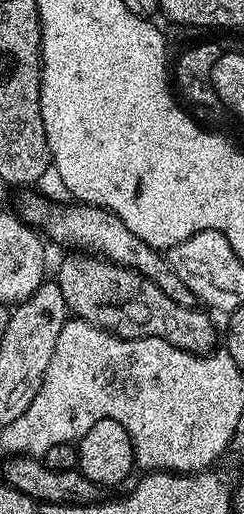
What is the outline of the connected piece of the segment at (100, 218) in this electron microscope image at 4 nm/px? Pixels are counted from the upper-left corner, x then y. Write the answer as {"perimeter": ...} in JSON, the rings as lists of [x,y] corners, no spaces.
{"perimeter":[[[24,190],[20,196],[20,209],[18,215],[25,224],[39,230],[49,241],[56,244],[65,244],[68,250],[83,250],[88,254],[95,254],[103,259],[111,260],[113,264],[121,264],[155,282],[178,306],[187,308],[200,308],[200,299],[178,278],[172,268],[167,255],[159,247],[142,242],[134,230],[128,229],[126,222],[104,208],[95,208],[89,204],[79,202],[56,203],[47,200],[36,190]]]}

